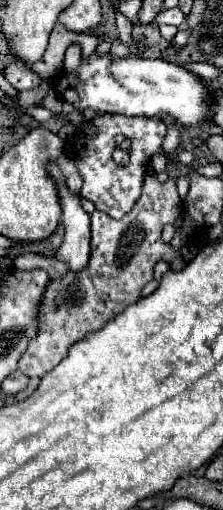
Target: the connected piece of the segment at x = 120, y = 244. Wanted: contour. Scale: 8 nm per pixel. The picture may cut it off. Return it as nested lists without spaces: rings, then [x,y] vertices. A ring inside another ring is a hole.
[[[147,174],[143,192],[135,208],[121,220],[95,210],[91,214],[91,260],[83,272],[67,272],[61,280],[49,282],[43,296],[43,320],[39,334],[29,342],[27,352],[19,360],[19,370],[27,376],[43,376],[53,370],[65,356],[69,346],[83,340],[89,332],[101,330],[111,318],[121,314],[129,304],[139,300],[141,288],[153,280],[153,266],[159,260],[169,264],[181,262],[175,250],[161,240],[161,228],[181,216],[181,198],[177,180],[159,182],[155,174]]]

